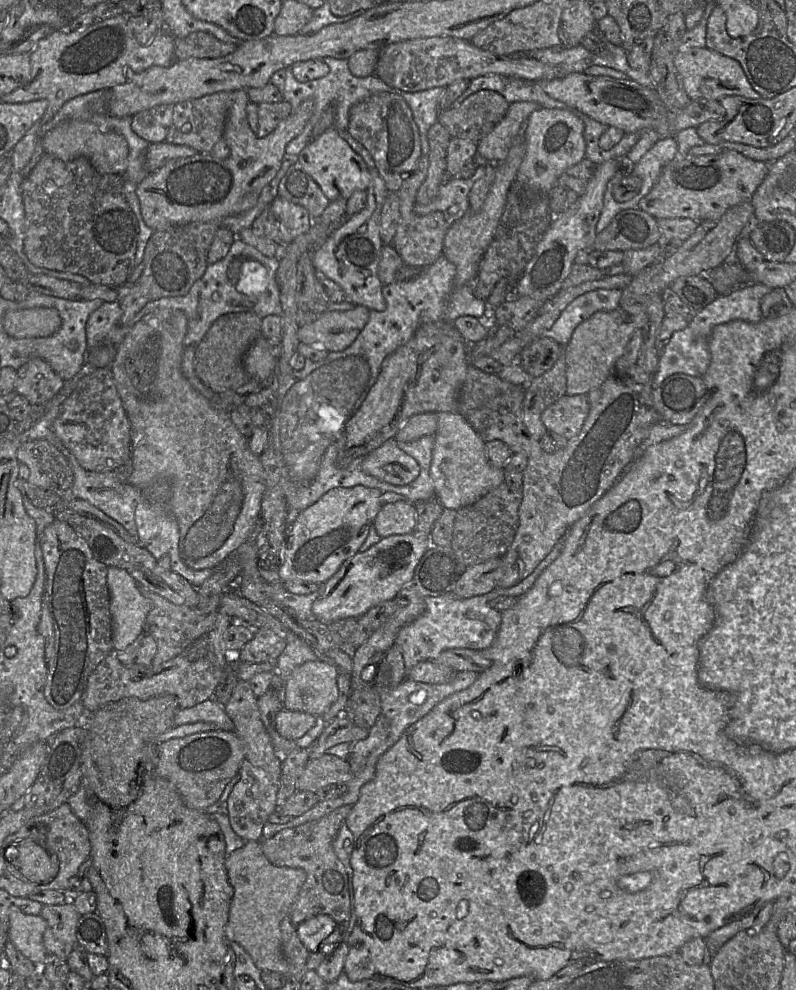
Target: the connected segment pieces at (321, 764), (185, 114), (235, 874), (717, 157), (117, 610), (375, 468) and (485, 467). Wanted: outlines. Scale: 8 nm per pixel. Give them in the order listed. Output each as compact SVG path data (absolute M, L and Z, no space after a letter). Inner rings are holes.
M325 753L319 758L309 759L297 780L296 789L316 793L330 784L348 783L351 777L352 772L348 760Z
M227 91L216 92L175 104L173 120L166 135L165 142L189 146L198 153L210 153L213 146L223 138L232 94L233 92Z
M262 841L246 843L225 860L233 889L225 934L228 942L237 942L251 956L261 971L286 974L287 962L282 953L281 922L290 912L303 886L306 873L301 868L275 866L262 851Z
M735 150L719 154L676 157L663 168L653 188L640 200L638 208L655 219L690 218L697 222L718 220L729 208L752 199L768 174L768 164L747 158Z
M108 567L107 586L113 650L121 651L144 631L151 603L141 594L137 581L122 568Z
M395 438L367 454L361 468L364 473L395 486L413 482L420 472L417 461L397 446Z
M438 412L437 430L434 434L435 443L432 451L430 465L430 477L435 489L435 496L444 509L459 510L469 506L484 495L497 488L504 482L504 469L493 467L487 458L486 443L465 420L464 416L457 412Z

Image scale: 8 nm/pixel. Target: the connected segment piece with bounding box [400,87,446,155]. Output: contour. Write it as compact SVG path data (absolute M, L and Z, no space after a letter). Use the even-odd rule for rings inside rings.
M434 87L418 92L402 92L407 105L410 107L415 123L418 126L422 155L429 154L428 130L438 120L439 100L446 87Z

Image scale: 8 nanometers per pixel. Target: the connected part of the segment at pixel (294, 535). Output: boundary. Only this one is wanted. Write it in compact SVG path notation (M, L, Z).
M362 485L337 487L301 511L293 524L286 528L286 537L281 545L281 582L301 580L322 585L329 580L346 560L359 552L382 507L381 494L376 488Z

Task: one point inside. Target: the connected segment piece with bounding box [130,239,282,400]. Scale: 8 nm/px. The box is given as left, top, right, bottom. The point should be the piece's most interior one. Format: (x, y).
(244, 280)

